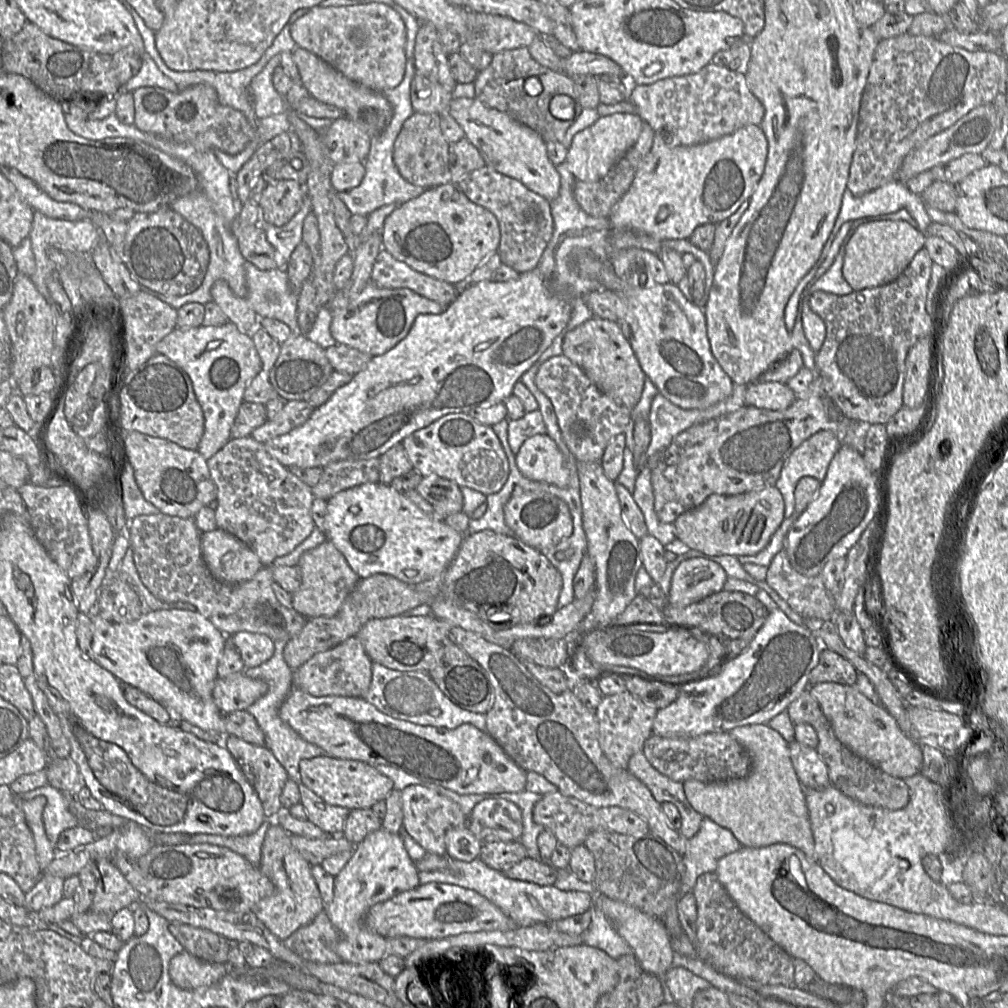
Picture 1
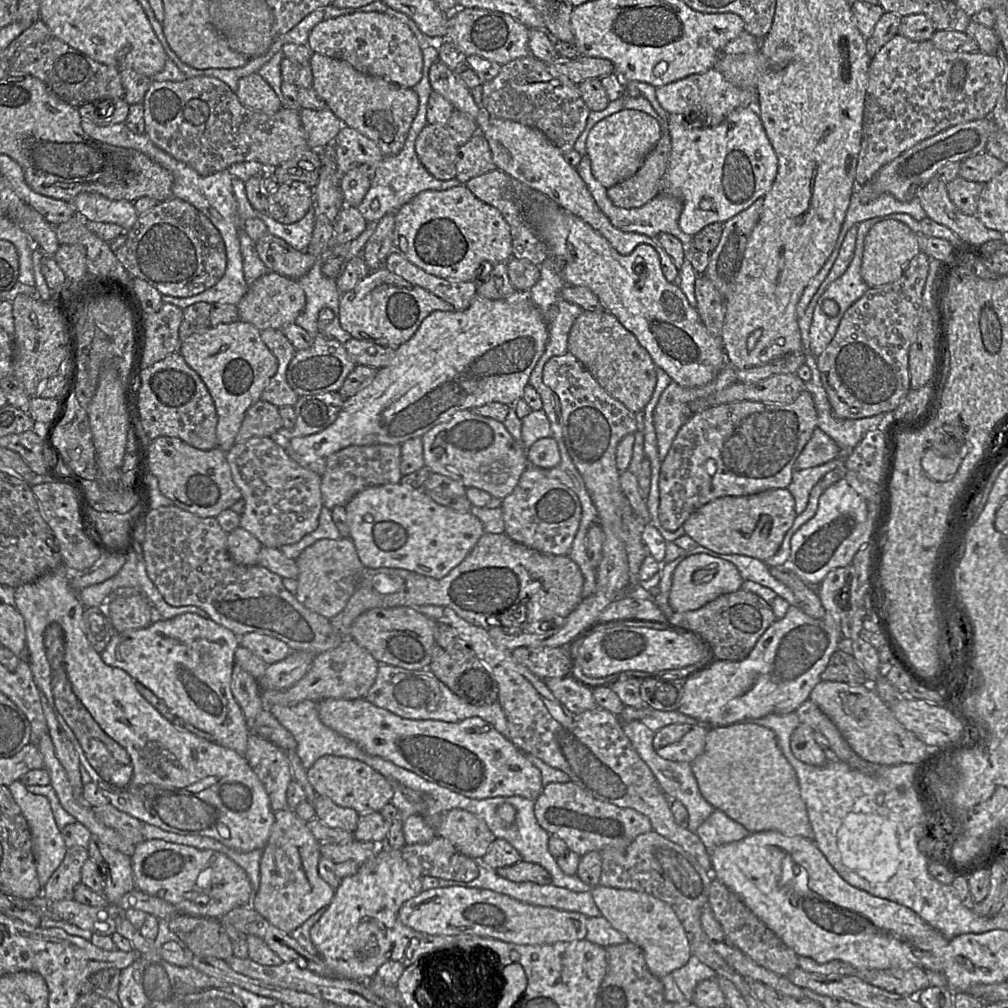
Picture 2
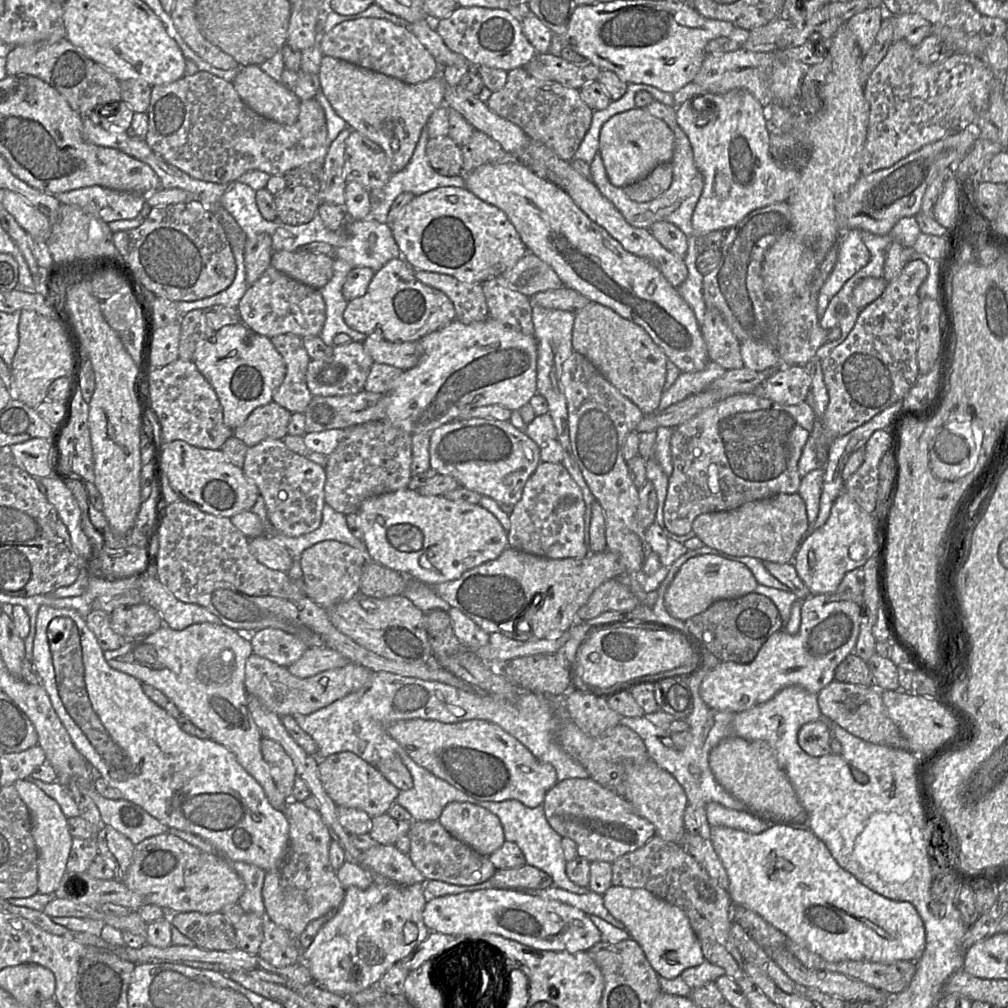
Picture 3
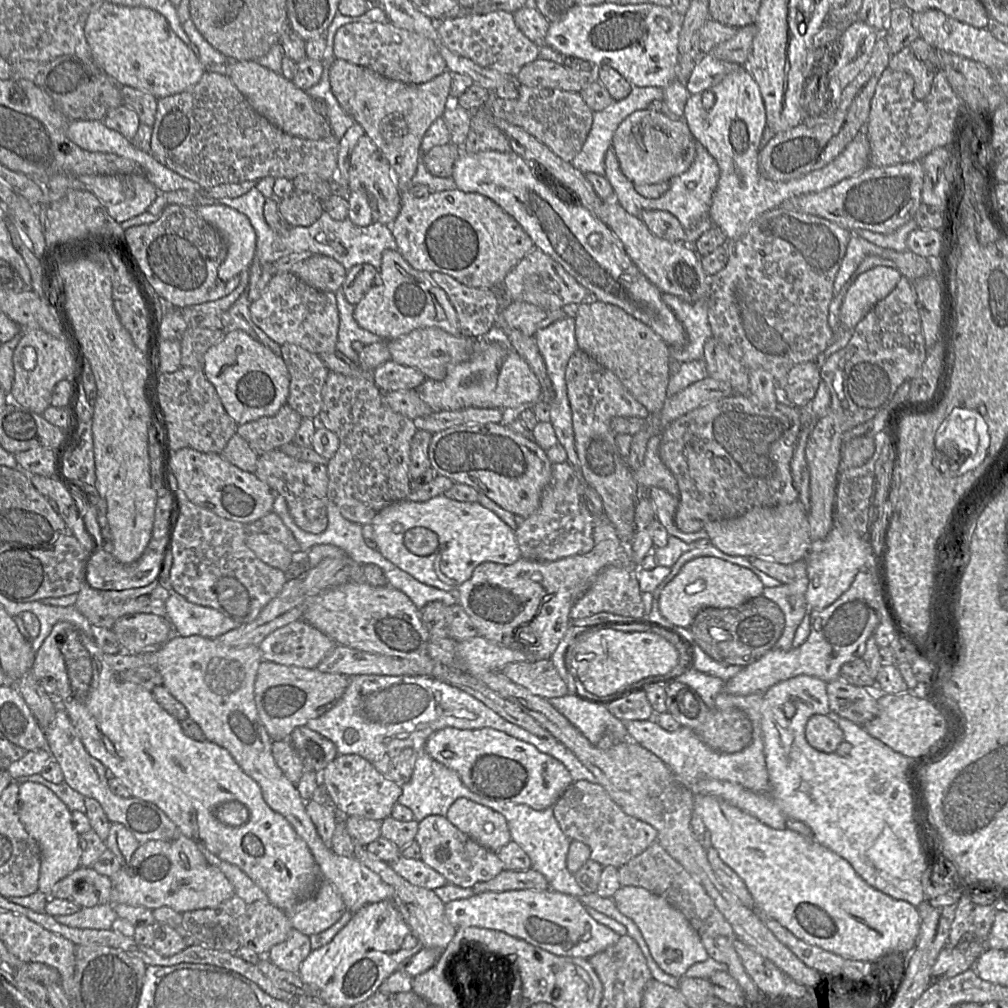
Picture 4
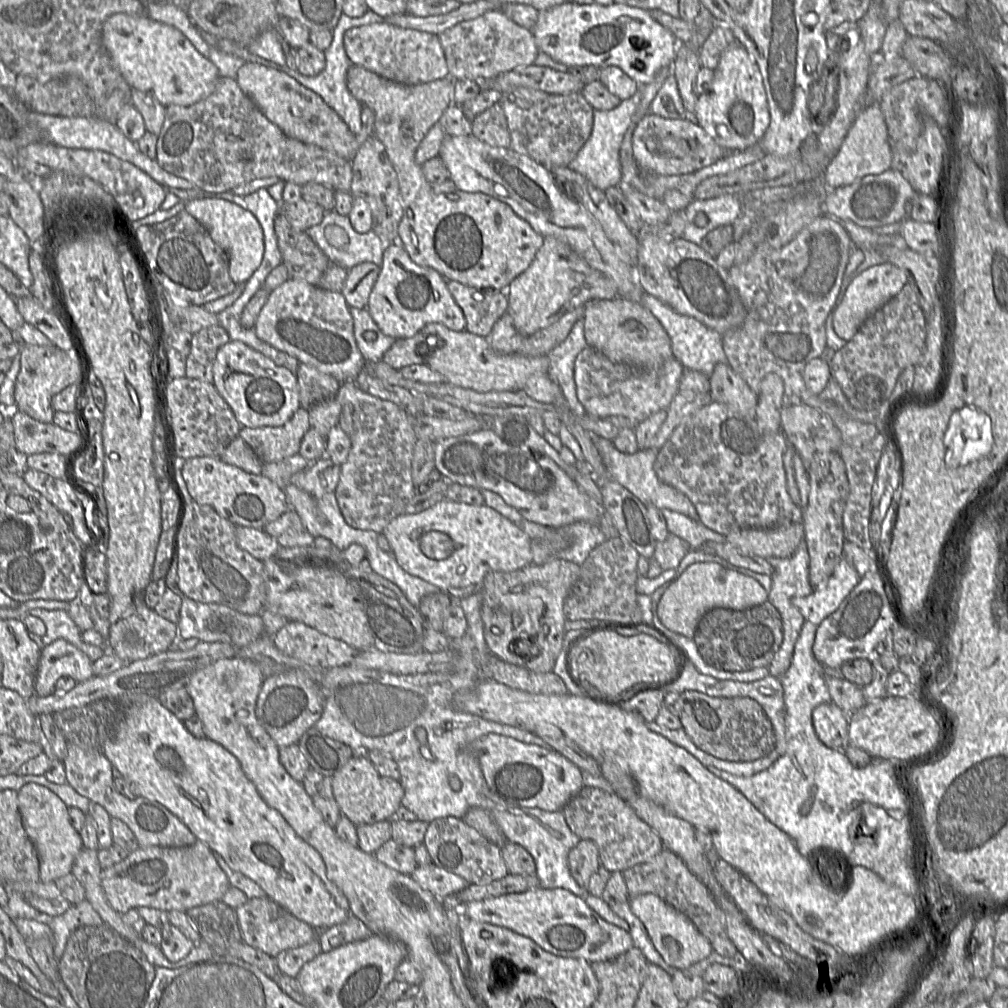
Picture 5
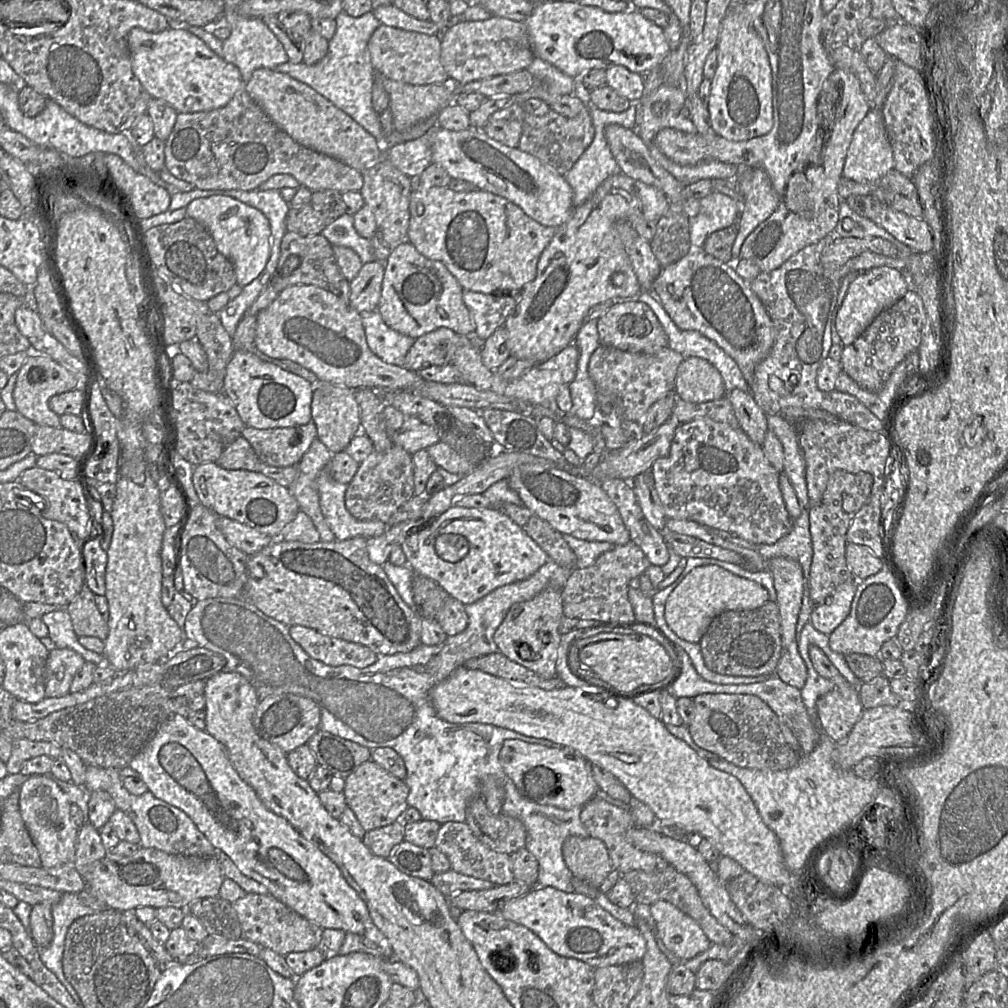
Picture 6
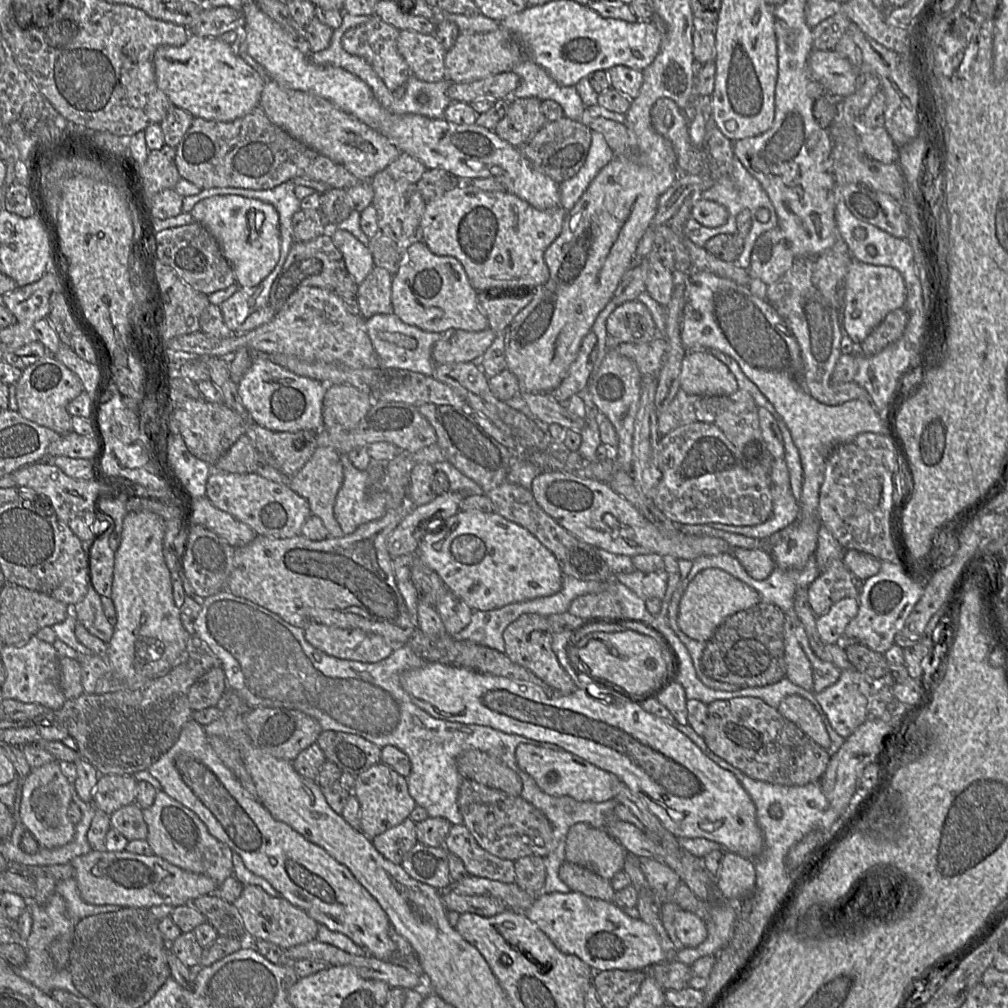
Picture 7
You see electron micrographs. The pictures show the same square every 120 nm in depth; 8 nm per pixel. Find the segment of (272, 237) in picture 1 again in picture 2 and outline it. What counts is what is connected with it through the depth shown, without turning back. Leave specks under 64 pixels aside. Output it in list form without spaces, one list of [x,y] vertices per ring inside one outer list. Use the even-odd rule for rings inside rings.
[[[312,207],[301,220],[295,223],[282,224],[275,220],[275,223],[266,227],[268,233],[284,240],[295,250],[305,251],[311,242],[316,218],[317,215]]]

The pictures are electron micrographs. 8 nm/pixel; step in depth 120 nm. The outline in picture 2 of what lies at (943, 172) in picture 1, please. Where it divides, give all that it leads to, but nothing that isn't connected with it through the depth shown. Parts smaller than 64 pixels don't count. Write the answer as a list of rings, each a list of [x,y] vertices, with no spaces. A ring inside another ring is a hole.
[[[983,151],[960,163],[958,176],[972,182],[986,183],[998,175],[1007,165]]]

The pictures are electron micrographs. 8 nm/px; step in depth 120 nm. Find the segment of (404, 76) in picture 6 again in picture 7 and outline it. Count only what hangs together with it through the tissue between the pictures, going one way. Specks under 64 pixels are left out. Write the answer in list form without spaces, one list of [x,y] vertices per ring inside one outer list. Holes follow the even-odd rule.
[[[401,30],[397,49],[405,59],[412,74],[425,82],[445,79],[444,59],[446,50],[434,34]]]

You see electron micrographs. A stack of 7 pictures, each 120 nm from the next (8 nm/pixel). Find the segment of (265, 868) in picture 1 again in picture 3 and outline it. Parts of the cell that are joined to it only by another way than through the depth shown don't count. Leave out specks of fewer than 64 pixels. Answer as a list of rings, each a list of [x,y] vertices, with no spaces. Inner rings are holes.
[[[291,798],[286,800],[284,814],[289,822],[287,855],[279,867],[266,871],[262,898],[266,918],[298,938],[310,922],[341,906],[345,888],[330,864],[332,838],[320,813]]]

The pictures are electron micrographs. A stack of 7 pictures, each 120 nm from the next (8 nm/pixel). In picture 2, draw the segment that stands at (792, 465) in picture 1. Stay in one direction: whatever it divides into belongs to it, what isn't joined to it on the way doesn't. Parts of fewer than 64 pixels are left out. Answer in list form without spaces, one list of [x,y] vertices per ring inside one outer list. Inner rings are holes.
[[[839,450],[839,456],[831,461],[828,461],[822,465],[818,465],[806,469],[795,469],[793,472],[792,480],[787,489],[792,494],[795,500],[795,511],[797,514],[800,514],[807,507],[810,493],[813,487],[819,482],[819,480],[828,472],[834,470],[839,465],[845,466],[845,459],[847,455],[841,455],[841,450]]]

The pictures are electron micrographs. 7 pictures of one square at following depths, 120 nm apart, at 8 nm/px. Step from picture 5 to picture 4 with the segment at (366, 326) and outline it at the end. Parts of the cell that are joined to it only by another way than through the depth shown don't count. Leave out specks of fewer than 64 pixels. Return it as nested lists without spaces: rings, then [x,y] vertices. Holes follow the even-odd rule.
[[[341,291],[335,292],[337,308],[339,312],[339,328],[336,349],[349,360],[358,365],[358,353],[352,348],[354,341],[365,345],[383,341],[379,336],[361,328],[354,319],[354,306],[349,304]]]

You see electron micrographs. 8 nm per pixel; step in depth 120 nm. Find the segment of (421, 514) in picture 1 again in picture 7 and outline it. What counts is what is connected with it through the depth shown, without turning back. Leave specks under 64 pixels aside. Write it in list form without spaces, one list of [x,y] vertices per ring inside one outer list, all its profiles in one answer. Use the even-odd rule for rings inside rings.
[[[462,511],[450,517],[439,528],[426,532],[416,554],[435,571],[450,591],[472,610],[489,611],[508,604],[551,596],[562,587],[563,572],[554,554],[522,526],[496,512]]]

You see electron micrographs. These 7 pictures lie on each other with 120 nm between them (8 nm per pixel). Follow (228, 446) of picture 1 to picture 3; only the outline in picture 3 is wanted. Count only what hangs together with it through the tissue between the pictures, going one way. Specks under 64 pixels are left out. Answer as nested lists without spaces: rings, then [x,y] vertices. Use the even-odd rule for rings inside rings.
[[[267,439],[248,448],[242,471],[257,486],[276,532],[298,537],[320,526],[325,505],[325,468],[291,451],[282,440]]]

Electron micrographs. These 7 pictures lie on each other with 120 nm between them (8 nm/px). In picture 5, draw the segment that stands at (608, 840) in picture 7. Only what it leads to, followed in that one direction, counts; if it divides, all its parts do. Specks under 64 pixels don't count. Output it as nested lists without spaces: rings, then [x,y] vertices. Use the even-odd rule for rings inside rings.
[[[580,840],[569,851],[567,861],[573,878],[586,889],[590,877],[600,866],[597,845],[591,840]]]

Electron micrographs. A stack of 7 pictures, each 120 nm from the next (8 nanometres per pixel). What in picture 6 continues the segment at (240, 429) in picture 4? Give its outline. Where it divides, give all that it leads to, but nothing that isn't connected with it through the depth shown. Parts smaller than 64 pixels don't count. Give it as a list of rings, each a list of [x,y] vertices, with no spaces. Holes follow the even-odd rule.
[[[313,421],[294,427],[257,429],[245,427],[241,432],[258,459],[270,466],[296,466],[313,440],[317,438]]]

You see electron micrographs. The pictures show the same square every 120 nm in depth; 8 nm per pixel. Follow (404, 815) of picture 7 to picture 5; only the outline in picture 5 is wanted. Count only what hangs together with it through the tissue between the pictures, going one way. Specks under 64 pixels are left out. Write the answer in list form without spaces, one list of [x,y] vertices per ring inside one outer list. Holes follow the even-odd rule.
[[[354,755],[333,775],[332,788],[333,798],[340,808],[341,815],[349,818],[356,826],[393,819],[404,796],[400,781],[380,776],[366,755]]]

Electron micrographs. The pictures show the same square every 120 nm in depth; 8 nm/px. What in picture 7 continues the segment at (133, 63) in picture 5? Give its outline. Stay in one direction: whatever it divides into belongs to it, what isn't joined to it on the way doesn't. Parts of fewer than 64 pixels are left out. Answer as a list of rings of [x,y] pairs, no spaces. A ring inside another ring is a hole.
[[[190,34],[182,46],[160,46],[153,65],[157,86],[171,103],[195,117],[209,121],[231,122],[259,106],[266,80],[218,38]]]

